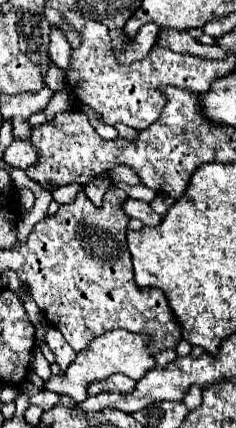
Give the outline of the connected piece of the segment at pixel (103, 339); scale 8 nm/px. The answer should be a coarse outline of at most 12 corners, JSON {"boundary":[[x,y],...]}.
{"boundary":[[125,329],[95,337],[45,383],[79,403],[91,383],[153,369],[147,337]]}

